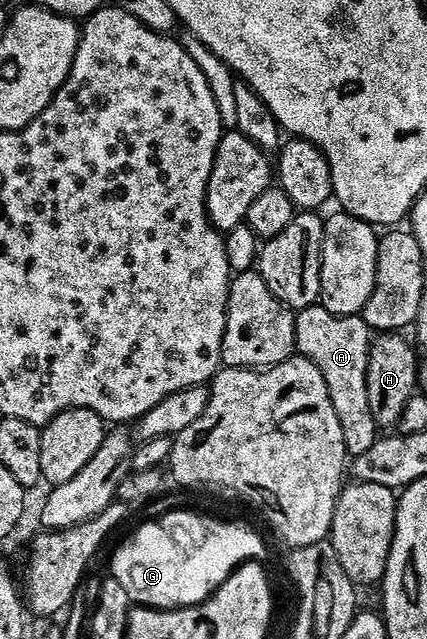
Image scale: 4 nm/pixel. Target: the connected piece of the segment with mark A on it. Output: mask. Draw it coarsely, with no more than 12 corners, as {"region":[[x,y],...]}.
{"region":[[296,312],[297,351],[327,381],[346,452],[379,438],[361,315]]}

